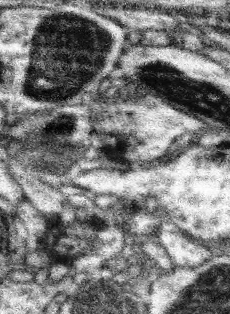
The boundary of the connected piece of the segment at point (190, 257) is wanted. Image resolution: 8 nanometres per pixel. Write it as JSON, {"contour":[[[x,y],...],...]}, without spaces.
{"contour":[[[168,220],[159,224],[153,235],[168,254],[173,266],[180,268],[198,266],[212,256],[208,247],[186,239],[182,231]]]}

